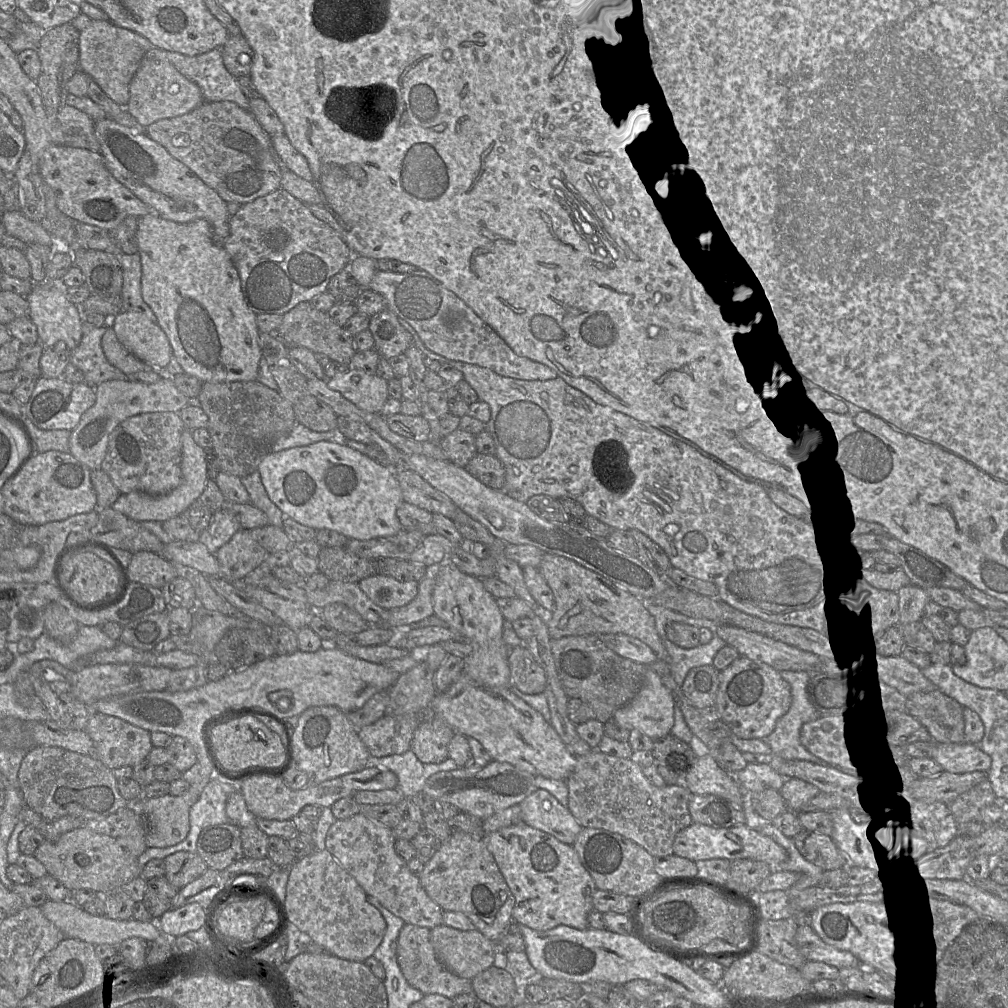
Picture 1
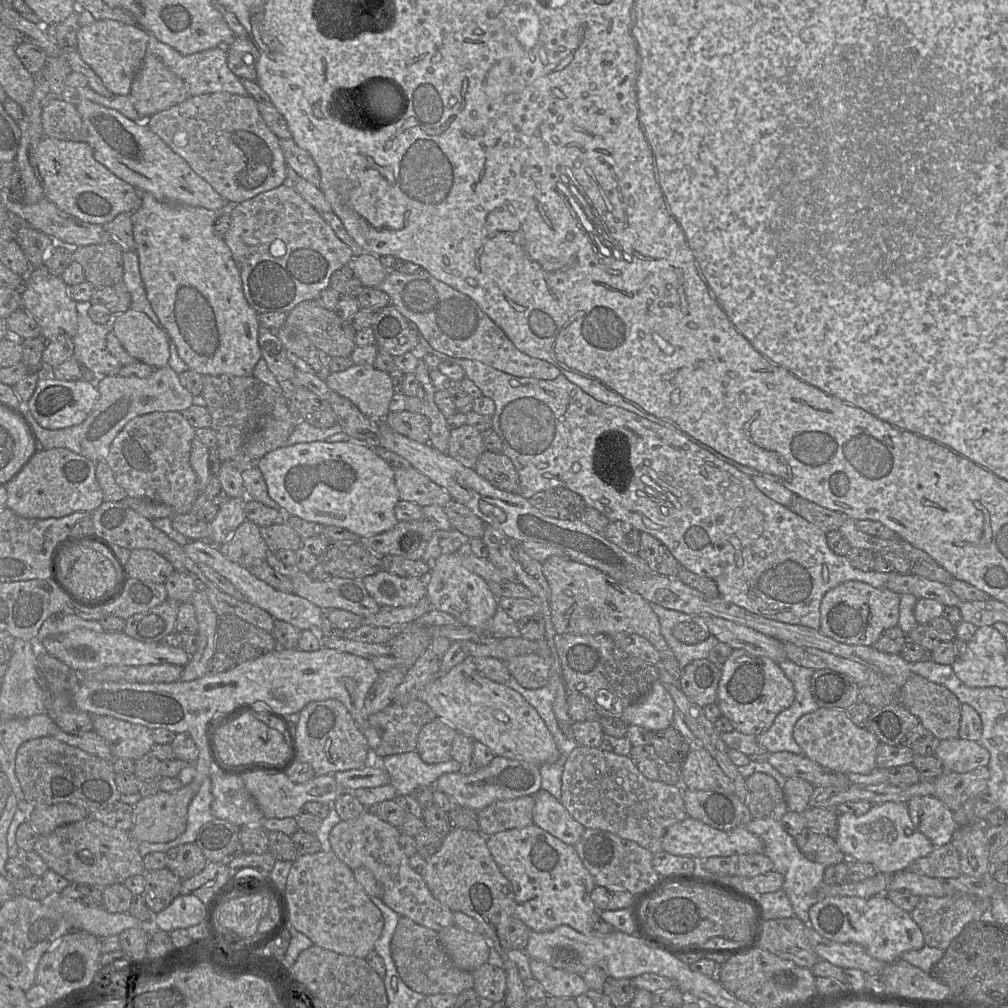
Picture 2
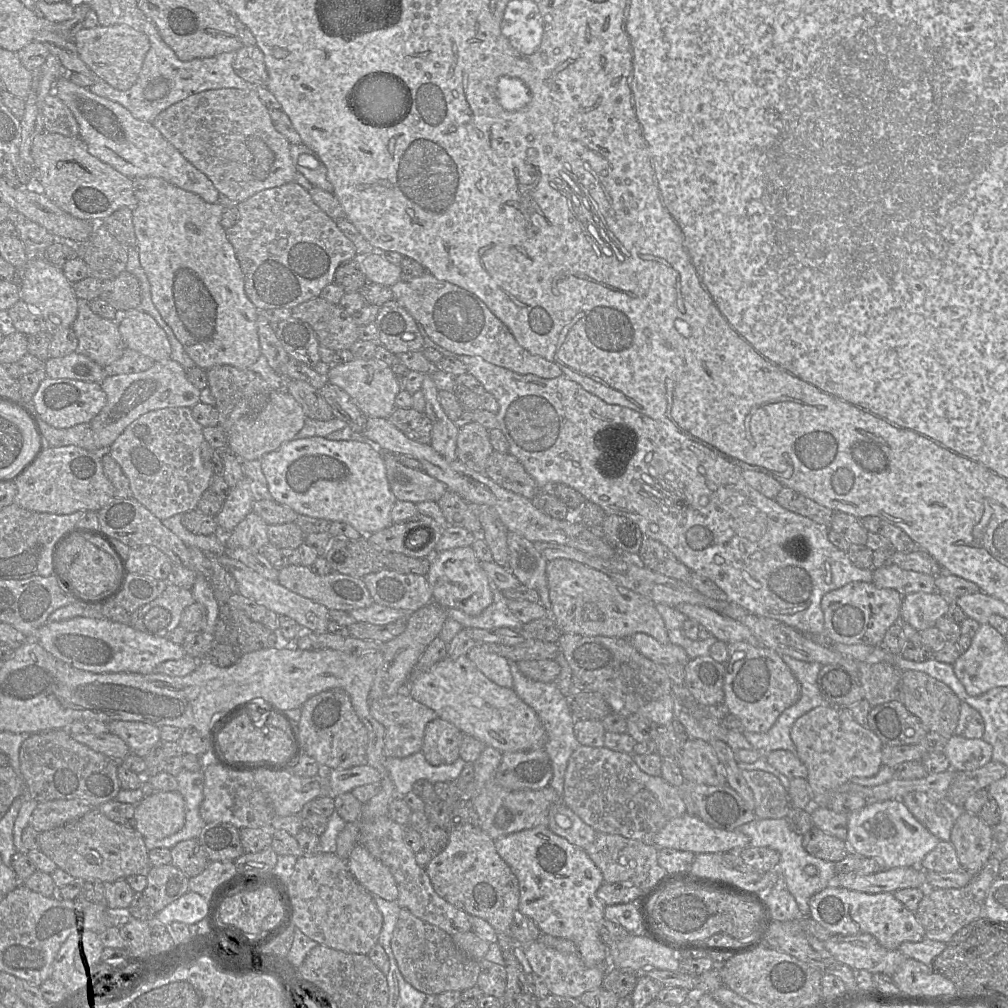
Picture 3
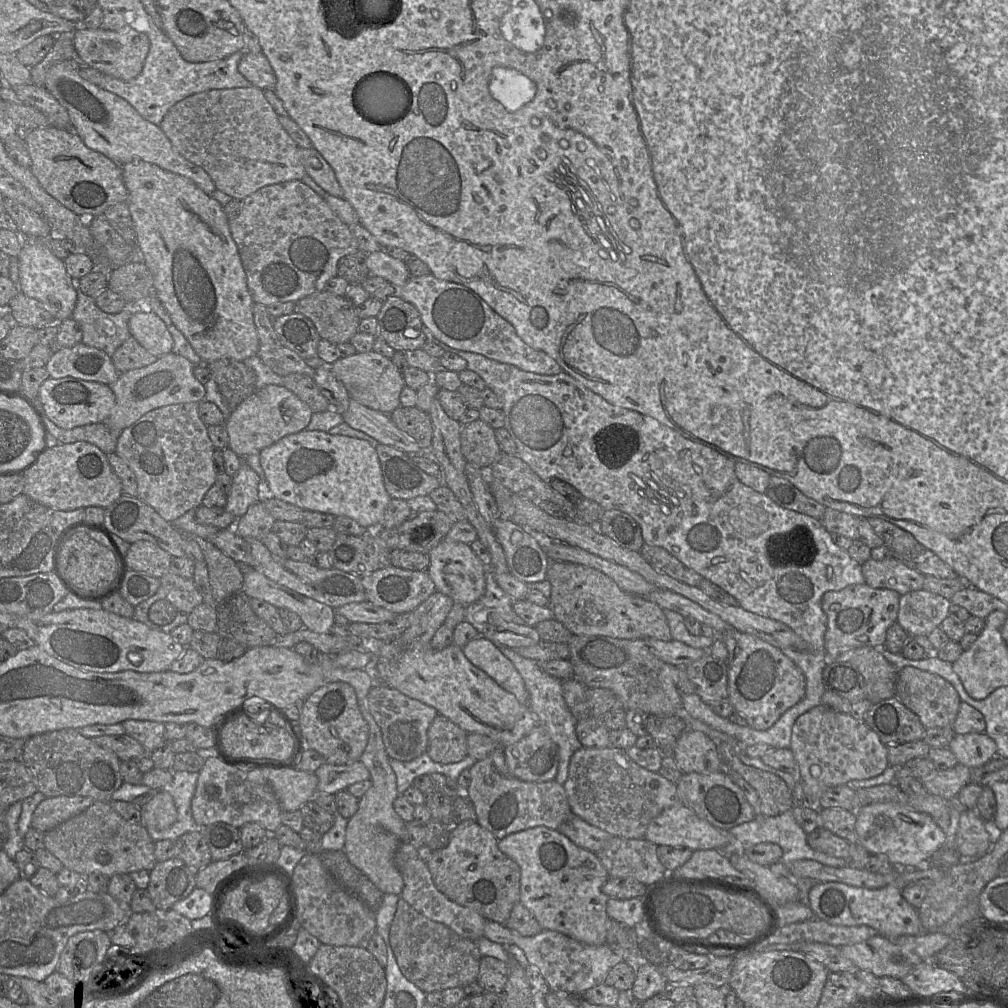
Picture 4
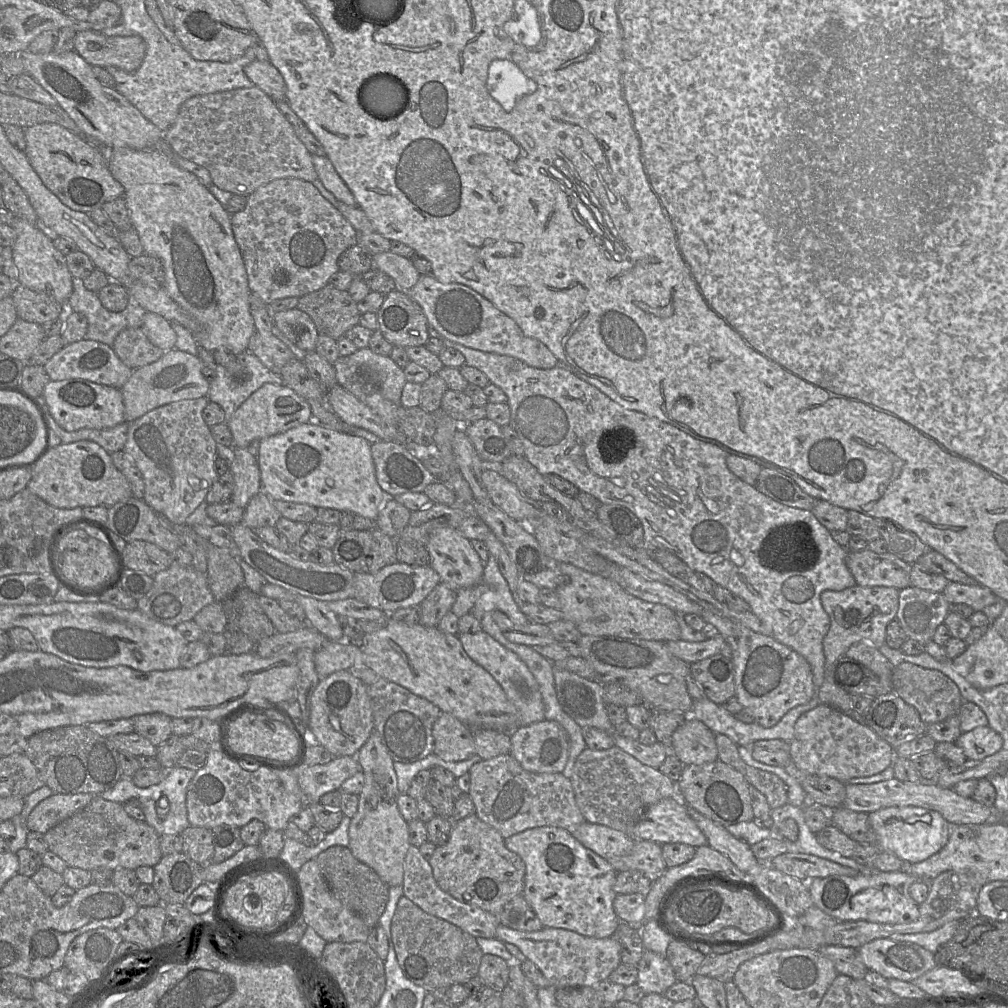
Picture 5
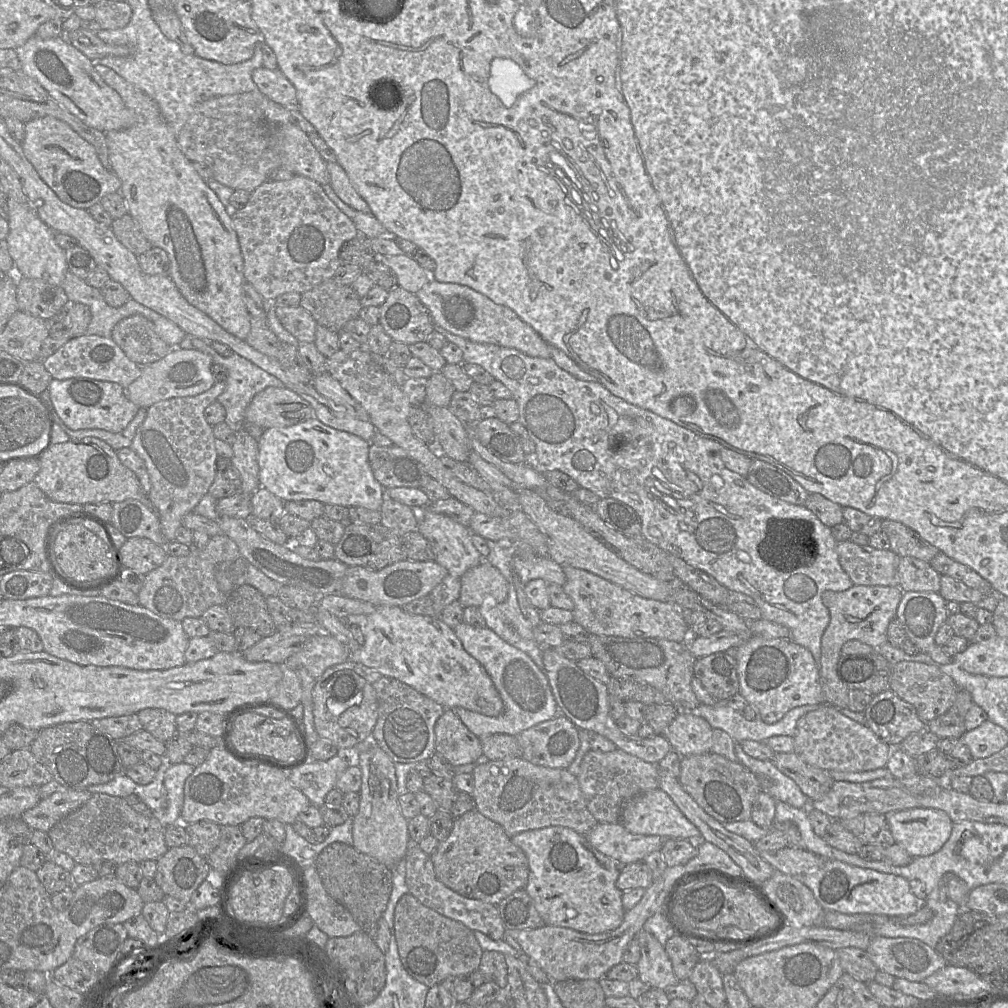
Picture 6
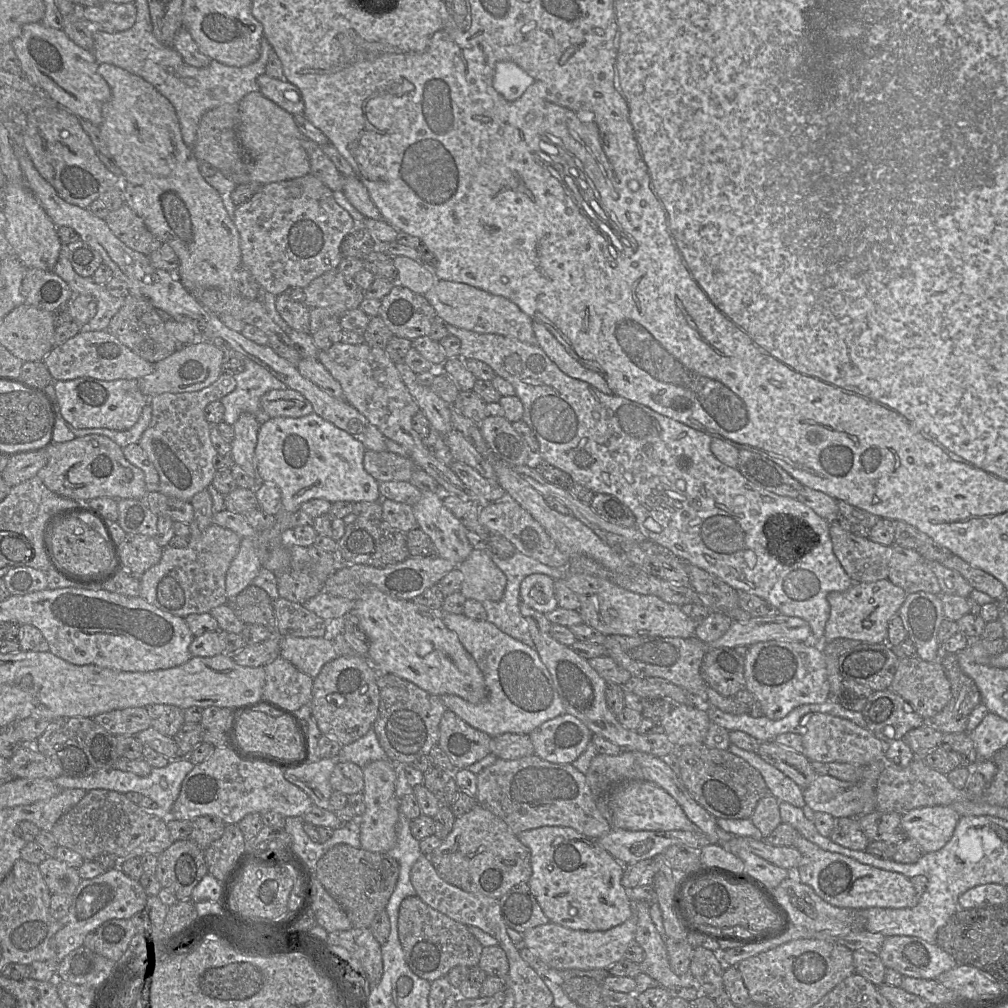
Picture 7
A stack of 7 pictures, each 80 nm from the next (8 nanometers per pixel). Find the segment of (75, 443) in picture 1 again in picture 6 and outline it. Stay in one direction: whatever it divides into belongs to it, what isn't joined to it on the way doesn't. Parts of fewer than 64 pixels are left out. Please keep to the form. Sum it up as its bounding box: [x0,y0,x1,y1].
[125,349,214,408]

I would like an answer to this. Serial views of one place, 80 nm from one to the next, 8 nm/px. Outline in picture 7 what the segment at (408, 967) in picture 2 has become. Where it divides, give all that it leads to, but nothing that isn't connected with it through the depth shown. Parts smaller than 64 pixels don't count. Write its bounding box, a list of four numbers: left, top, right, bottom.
[398,895,483,982]

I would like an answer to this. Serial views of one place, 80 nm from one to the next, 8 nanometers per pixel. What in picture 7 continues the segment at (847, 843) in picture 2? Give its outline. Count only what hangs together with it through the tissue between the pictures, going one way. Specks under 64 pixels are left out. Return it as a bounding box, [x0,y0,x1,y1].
[901,806,959,853]

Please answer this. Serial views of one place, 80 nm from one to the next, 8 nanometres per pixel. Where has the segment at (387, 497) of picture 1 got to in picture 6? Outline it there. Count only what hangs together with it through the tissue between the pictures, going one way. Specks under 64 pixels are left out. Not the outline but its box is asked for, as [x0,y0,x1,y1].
[258,417,387,510]

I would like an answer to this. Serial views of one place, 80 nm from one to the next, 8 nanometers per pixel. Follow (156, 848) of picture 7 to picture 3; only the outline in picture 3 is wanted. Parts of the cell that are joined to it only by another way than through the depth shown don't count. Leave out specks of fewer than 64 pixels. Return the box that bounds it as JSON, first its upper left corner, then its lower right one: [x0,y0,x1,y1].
[39,808,152,883]

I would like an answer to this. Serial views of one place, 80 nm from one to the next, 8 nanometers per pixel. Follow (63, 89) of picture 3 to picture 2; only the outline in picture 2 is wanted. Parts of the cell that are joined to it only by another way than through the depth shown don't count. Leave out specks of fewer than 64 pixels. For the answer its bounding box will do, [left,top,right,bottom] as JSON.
[74,98,227,213]

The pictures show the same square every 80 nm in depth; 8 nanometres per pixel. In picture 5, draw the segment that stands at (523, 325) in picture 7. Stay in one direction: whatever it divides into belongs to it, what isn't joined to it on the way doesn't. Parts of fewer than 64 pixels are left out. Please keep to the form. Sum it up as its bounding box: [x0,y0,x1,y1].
[404,275,559,369]

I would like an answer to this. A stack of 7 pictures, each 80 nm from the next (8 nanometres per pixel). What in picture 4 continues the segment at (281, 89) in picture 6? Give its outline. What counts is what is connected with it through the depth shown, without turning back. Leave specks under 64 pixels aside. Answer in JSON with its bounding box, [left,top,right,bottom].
[238,52,277,91]

